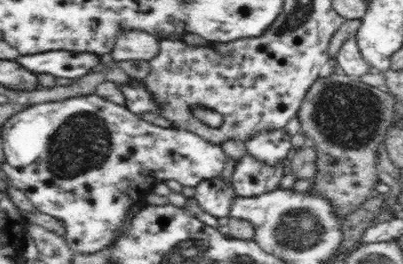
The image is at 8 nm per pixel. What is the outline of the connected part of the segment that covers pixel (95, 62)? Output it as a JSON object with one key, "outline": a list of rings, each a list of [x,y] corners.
{"outline":[[[50,51],[18,57],[16,63],[34,73],[50,73],[64,79],[80,79],[101,63],[101,57],[94,53],[71,53]]]}

